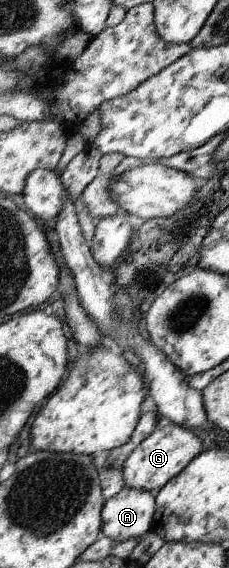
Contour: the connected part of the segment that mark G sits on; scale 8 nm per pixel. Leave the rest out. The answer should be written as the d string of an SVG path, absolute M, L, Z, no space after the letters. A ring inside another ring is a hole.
M168 421L167 424L161 423L125 459L125 487L159 492L203 452L203 445L194 433L179 425L169 426Z

